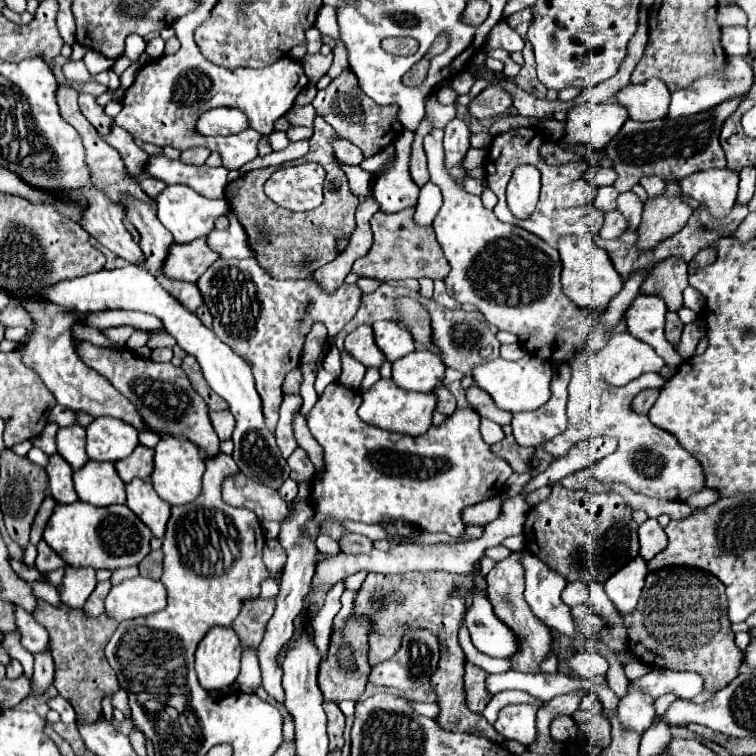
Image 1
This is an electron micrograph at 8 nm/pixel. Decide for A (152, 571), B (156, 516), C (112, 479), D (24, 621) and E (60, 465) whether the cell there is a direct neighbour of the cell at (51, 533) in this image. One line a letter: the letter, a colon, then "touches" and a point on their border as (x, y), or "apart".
A: touches (144, 557)
B: touches (139, 518)
C: touches (100, 506)
D: apart
E: touches (67, 503)

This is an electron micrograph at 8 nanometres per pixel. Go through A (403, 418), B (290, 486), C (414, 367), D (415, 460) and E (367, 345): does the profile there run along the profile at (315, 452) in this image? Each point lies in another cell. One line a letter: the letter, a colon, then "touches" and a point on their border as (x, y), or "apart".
A: apart
B: apart
C: apart
D: touches (320, 447)
E: apart

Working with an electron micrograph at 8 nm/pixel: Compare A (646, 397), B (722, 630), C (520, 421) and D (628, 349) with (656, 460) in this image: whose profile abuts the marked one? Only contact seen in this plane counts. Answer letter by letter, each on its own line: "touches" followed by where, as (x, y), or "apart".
A: touches (635, 397)
B: apart
C: touches (554, 436)
D: touches (628, 382)

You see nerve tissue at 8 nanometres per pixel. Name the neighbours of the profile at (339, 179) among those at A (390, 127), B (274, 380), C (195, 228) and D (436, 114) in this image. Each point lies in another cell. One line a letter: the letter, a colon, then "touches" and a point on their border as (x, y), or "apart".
A: touches (328, 123)
B: touches (276, 276)
C: touches (228, 204)
D: apart

